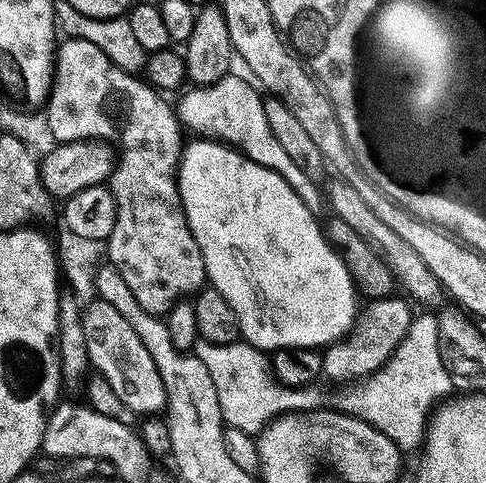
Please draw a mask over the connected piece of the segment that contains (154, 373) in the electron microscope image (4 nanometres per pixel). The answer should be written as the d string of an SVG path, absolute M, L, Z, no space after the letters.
M95 302L86 307L82 315L86 349L95 374L110 381L110 389L122 397L122 405L130 408L133 416L163 416L168 409L168 394L162 373L158 373L158 365L154 365L154 357L150 357L146 345L142 345L142 337L134 333L134 325L130 325L130 321L126 321L126 317L122 317L114 305Z

